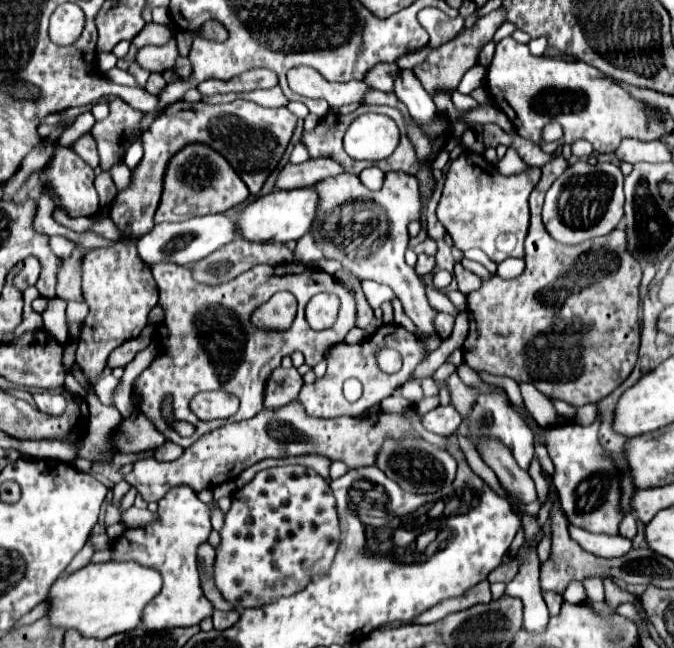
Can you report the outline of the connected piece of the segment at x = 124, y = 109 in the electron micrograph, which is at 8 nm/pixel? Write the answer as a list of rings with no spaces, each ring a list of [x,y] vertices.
[[[120,97],[110,99],[110,115],[104,121],[96,121],[92,133],[98,143],[100,167],[104,171],[108,171],[116,161],[120,161],[120,157],[124,157],[134,137],[140,137],[140,133],[136,131],[140,119],[142,111],[132,109]]]

